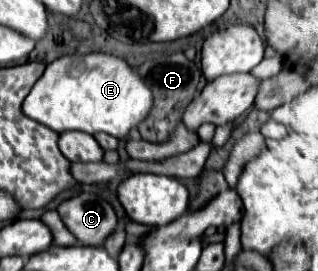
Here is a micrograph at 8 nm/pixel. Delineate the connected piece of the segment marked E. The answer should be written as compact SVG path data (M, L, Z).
M110 54L62 56L46 66L46 72L24 98L22 112L32 120L52 128L54 132L80 130L88 134L106 132L118 140L128 138L128 130L136 128L152 108L152 92L126 60Z

